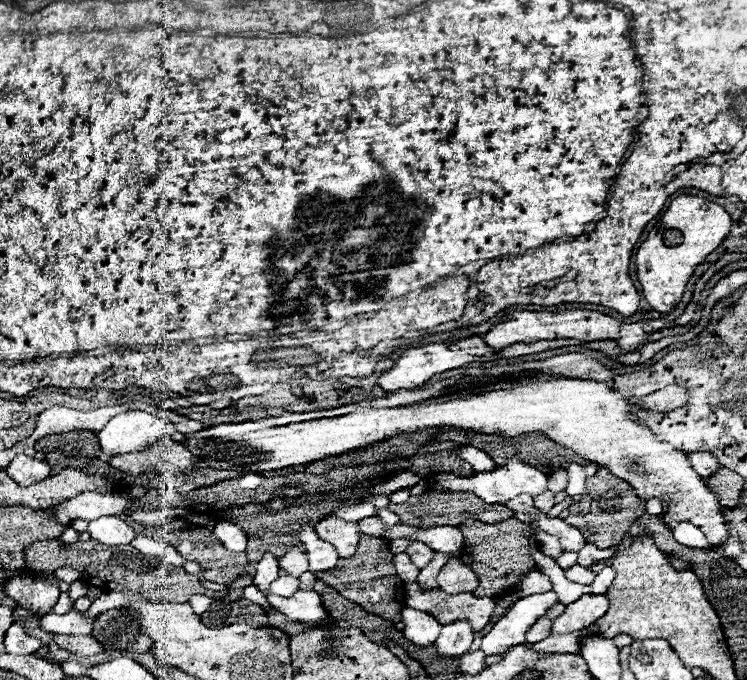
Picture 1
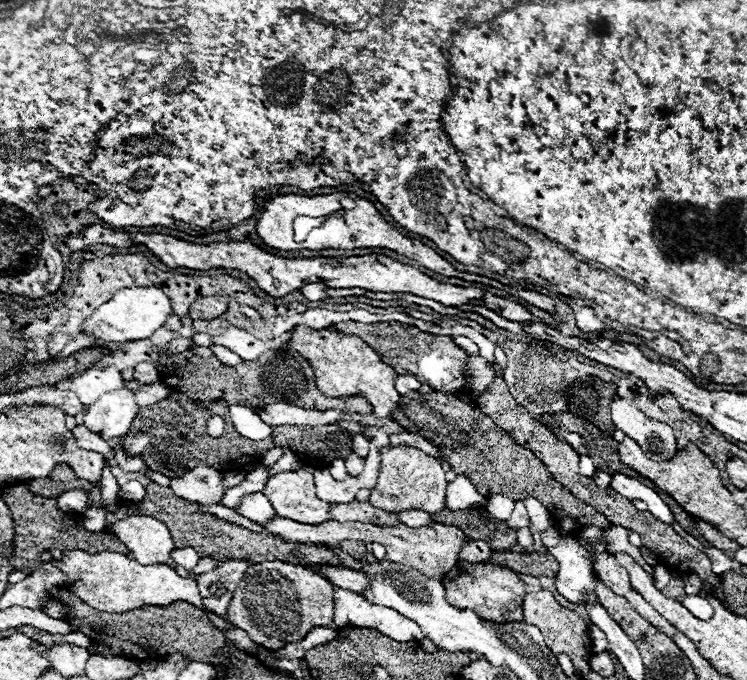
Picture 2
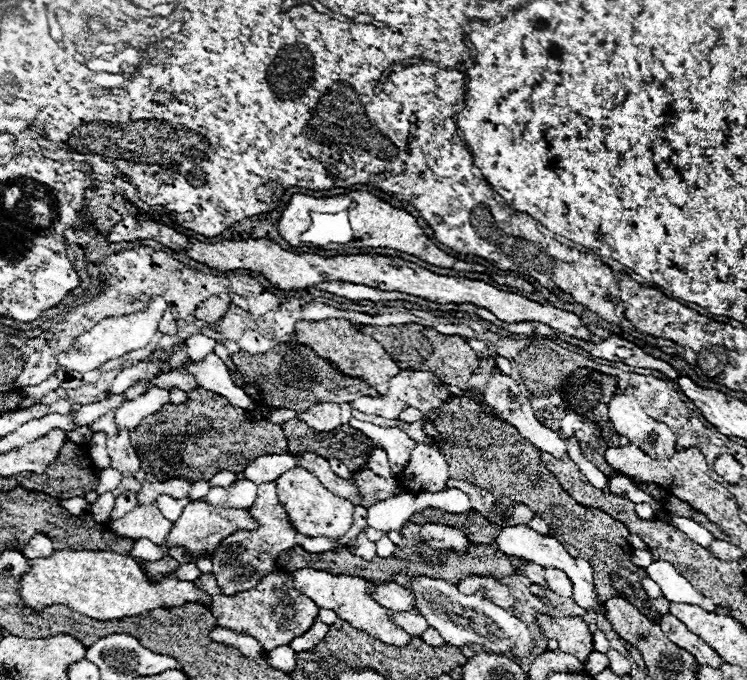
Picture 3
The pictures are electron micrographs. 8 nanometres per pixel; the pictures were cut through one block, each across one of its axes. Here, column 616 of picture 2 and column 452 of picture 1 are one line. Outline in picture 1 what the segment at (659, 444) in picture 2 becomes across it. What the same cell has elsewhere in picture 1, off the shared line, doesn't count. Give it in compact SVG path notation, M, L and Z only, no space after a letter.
M534 378L534 380L522 380L516 384L510 384L502 390L490 390L480 394L466 394L454 400L446 402L432 402L432 404L408 404L408 406L396 406L396 408L364 408L356 406L350 414L336 416L336 418L318 418L278 428L264 428L264 430L250 430L248 422L244 424L218 424L210 426L202 432L194 432L188 436L174 434L172 438L184 438L184 444L200 458L202 468L216 468L216 470L234 470L238 474L246 472L272 472L272 470L284 470L290 466L320 462L330 456L348 454L354 450L370 448L378 442L392 440L400 434L414 434L426 428L462 428L462 430L474 430L478 434L496 434L502 438L516 438L520 434L530 432L542 432L546 438L554 440L556 444L574 450L582 458L608 468L616 478L624 478L640 496L640 500L658 498L662 502L662 522L668 528L674 528L678 522L692 522L698 526L708 542L712 546L722 548L722 542L730 536L730 532L724 528L722 522L722 510L718 504L716 494L712 494L702 478L692 470L688 456L680 450L674 450L666 442L658 442L656 436L642 426L636 418L630 416L630 402L620 398L620 392L606 388L606 384L596 384L590 380L570 380L570 378Z

